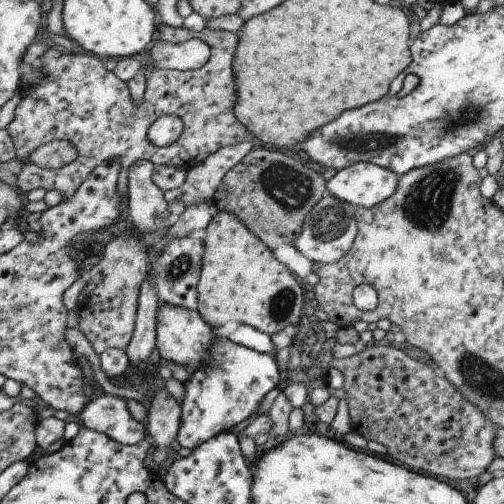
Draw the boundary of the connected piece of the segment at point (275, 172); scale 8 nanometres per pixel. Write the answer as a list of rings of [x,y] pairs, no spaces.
[[[267,147],[254,149],[226,174],[212,205],[215,211],[236,214],[274,249],[284,244],[295,246],[306,216],[325,197],[326,184],[321,171],[300,155],[291,155],[287,150],[268,150]]]

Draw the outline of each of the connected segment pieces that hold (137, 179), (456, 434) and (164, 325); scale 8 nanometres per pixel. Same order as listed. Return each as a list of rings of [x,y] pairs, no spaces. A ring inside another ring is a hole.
[[[148,159],[131,168],[130,222],[140,236],[170,228],[177,219],[166,200],[166,191],[154,182],[155,172],[156,164]]]
[[[380,344],[373,347],[360,346],[355,355],[333,359],[327,369],[339,370],[344,376],[343,389],[348,402],[351,432],[360,434],[366,440],[374,440],[387,448],[387,453],[406,468],[418,470],[421,474],[448,480],[474,478],[486,471],[496,458],[494,454],[494,436],[497,428],[490,418],[470,404],[439,370],[427,363],[411,358],[401,349]]]
[[[159,306],[158,310],[158,358],[163,362],[172,361],[182,364],[189,372],[202,370],[208,366],[210,352],[216,344],[216,330],[197,310],[182,308],[182,306]]]

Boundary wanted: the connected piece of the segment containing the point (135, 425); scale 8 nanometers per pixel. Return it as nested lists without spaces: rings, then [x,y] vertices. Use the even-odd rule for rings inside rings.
[[[105,393],[91,400],[79,419],[91,429],[102,431],[128,446],[134,446],[151,439],[145,422],[134,418],[126,398]]]

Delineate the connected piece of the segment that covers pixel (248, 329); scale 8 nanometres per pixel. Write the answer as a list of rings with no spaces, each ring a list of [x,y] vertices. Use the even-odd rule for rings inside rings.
[[[226,324],[220,329],[220,334],[228,336],[230,340],[238,344],[264,352],[264,354],[275,356],[280,350],[268,332],[262,332],[250,324]]]

